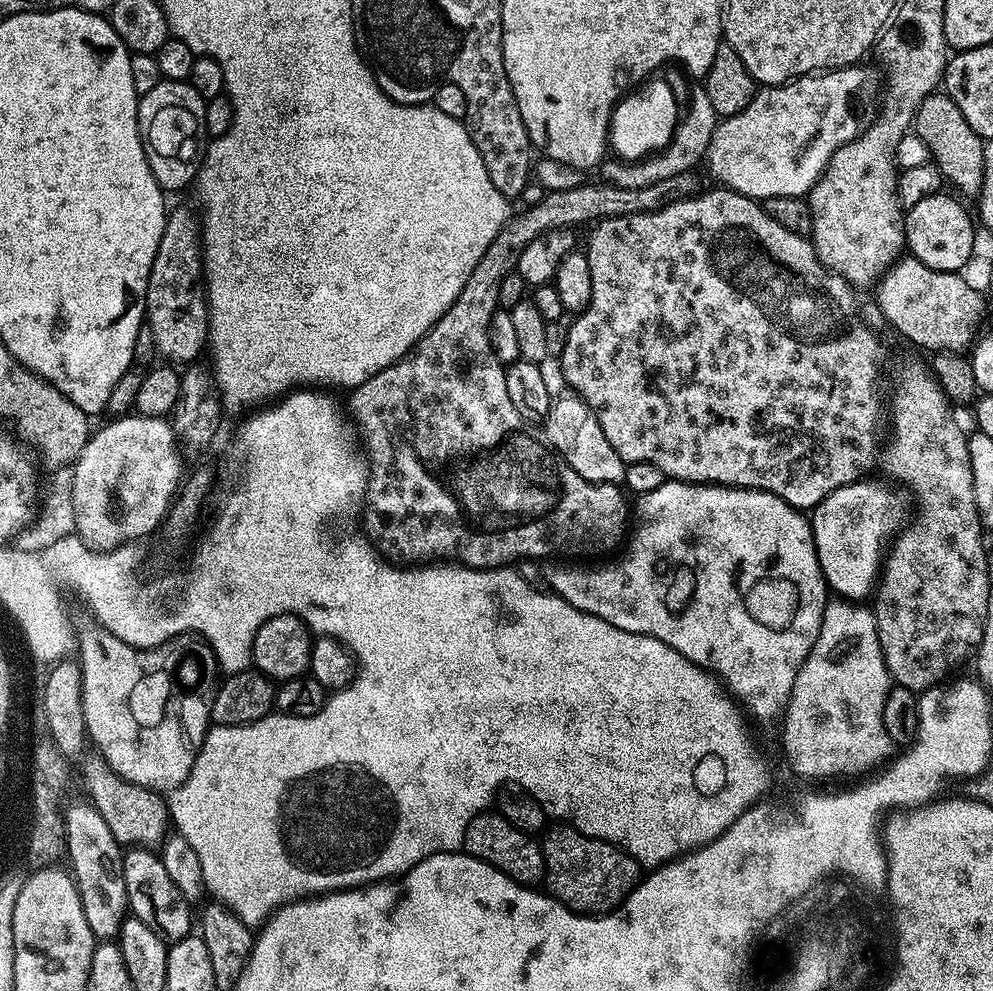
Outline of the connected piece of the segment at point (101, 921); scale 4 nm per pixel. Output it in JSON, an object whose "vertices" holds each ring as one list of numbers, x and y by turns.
{"vertices":[[84,802,65,809,66,856,74,868,72,877,82,898,83,913,86,914,86,922,89,923,91,932,98,940,112,940,119,935,121,923,129,911,124,852,100,813,92,803]]}

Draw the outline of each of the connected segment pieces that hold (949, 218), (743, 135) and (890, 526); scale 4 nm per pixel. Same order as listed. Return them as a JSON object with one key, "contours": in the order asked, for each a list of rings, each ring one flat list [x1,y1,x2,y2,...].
{"contours":[[[941,191,930,198,922,198,918,206,907,209,904,214,904,243,907,251,918,262,939,272,964,270,976,248,976,232,972,229,972,220,967,210,959,204,961,201,955,195,952,196]],[[849,66,797,76,787,84,761,87,742,111,723,117,716,125,706,157,706,164,716,171,715,183,757,202,775,196,807,197,826,170,830,158,840,147,860,135,862,123,852,109,852,96,871,84,872,76,864,66]],[[861,478,852,484,838,486,834,494,826,494,826,498,822,498,822,502,818,502,818,506,810,512,814,550,818,554,818,566,824,575,824,582,837,597,853,602,867,601,867,596,869,599,873,595,882,571,886,545,897,535,898,529,905,523,904,515,908,512,908,504,902,493,868,479]]]}

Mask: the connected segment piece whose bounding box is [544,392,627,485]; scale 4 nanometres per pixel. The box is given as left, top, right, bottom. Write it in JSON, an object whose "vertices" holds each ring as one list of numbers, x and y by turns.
{"vertices":[[572,392,551,401,544,419,547,443,567,462,569,466,587,481,600,484,623,483,627,463,614,450,602,432,593,411,583,399]]}

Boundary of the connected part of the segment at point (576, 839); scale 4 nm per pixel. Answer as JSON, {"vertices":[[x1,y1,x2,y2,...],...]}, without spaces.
{"vertices":[[571,826,556,827,560,828,549,827,542,840,547,891,581,914,607,914,619,909,641,879,638,861,607,840,596,840]]}

